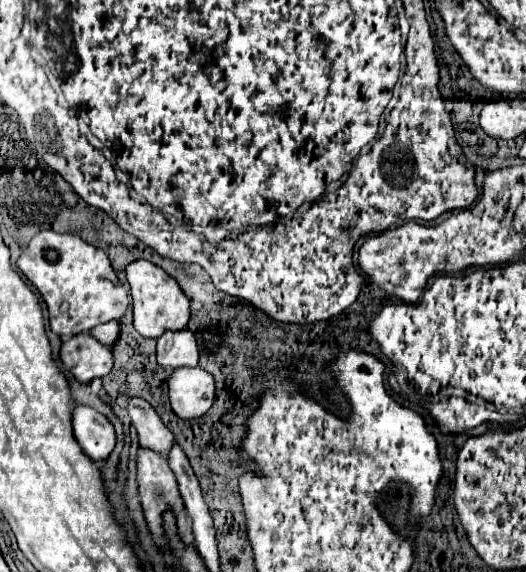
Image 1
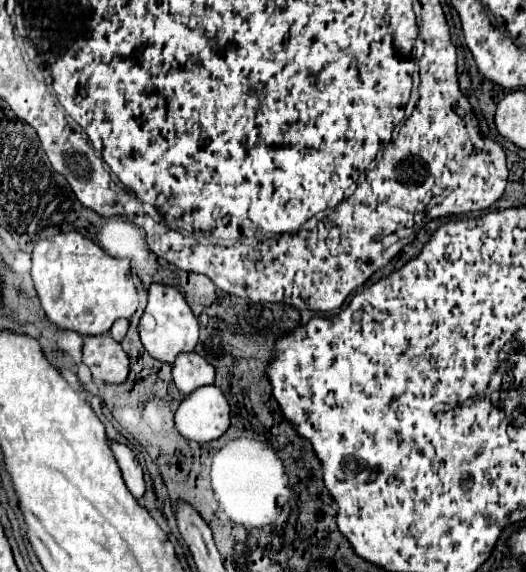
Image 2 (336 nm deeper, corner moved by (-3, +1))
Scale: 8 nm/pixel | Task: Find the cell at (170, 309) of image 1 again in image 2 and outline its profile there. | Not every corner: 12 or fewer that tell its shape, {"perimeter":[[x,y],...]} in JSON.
{"perimeter":[[152,283],[138,333],[154,359],[194,351],[198,321],[176,287]]}

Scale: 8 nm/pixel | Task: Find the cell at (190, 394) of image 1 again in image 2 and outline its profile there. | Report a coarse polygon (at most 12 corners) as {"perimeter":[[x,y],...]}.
{"perimeter":[[216,385],[184,397],[174,415],[182,437],[218,439],[230,407]]}

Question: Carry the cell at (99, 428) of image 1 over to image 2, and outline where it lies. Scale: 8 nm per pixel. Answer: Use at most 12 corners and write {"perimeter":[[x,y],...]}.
{"perimeter":[[110,443],[126,487],[136,499],[144,495],[144,477],[134,451]]}

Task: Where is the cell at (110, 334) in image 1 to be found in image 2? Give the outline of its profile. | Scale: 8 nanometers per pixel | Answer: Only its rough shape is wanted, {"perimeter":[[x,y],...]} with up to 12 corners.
{"perimeter":[[118,319],[108,331],[112,339],[122,341],[128,319]]}

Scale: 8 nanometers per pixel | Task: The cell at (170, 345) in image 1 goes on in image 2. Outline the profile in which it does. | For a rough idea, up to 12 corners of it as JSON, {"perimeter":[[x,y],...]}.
{"perimeter":[[180,353],[172,377],[186,397],[214,383],[214,367],[198,353]]}

